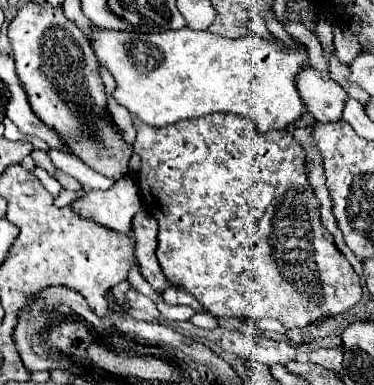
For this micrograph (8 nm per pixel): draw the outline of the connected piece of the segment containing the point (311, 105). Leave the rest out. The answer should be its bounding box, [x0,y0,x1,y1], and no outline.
[298,66,348,122]

